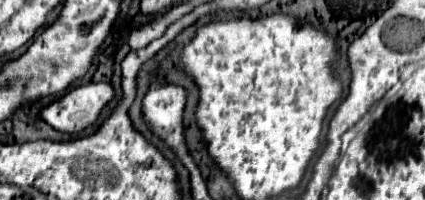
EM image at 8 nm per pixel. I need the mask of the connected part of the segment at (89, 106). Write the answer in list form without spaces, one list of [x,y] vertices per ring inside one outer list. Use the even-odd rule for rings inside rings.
[[[108,83],[80,85],[44,107],[40,115],[56,131],[76,135],[98,121],[114,95],[112,85]]]

